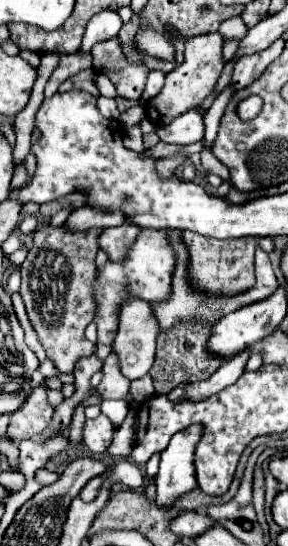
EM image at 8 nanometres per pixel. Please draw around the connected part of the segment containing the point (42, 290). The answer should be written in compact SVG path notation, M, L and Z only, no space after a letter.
M49 223L33 233L27 259L21 265L19 295L27 307L31 325L43 343L47 357L55 361L61 373L73 373L81 357L93 355L95 347L85 339L85 327L93 321L93 281L95 253L103 229L71 231L67 225L51 227Z

